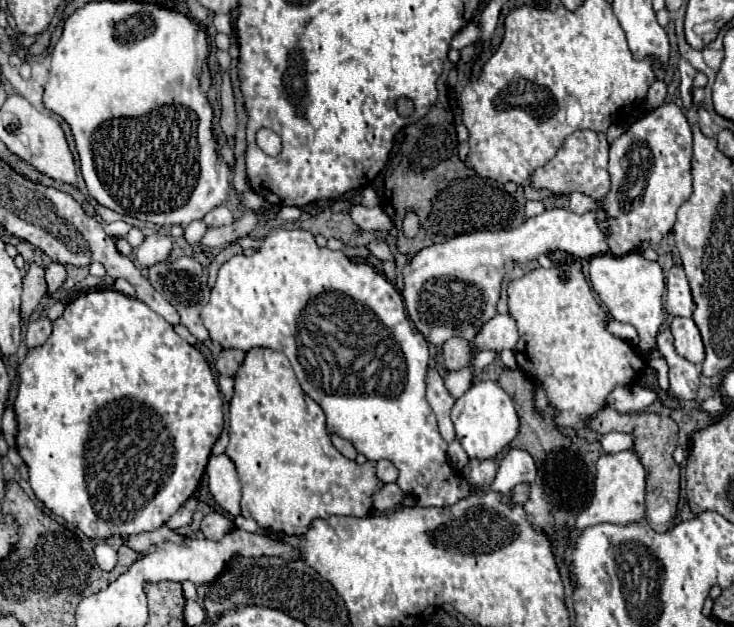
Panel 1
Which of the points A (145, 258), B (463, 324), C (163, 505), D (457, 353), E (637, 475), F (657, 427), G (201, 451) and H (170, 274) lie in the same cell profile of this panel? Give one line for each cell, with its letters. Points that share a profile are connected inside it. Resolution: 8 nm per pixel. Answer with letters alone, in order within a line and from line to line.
A
B
C G
D
E
F
H

